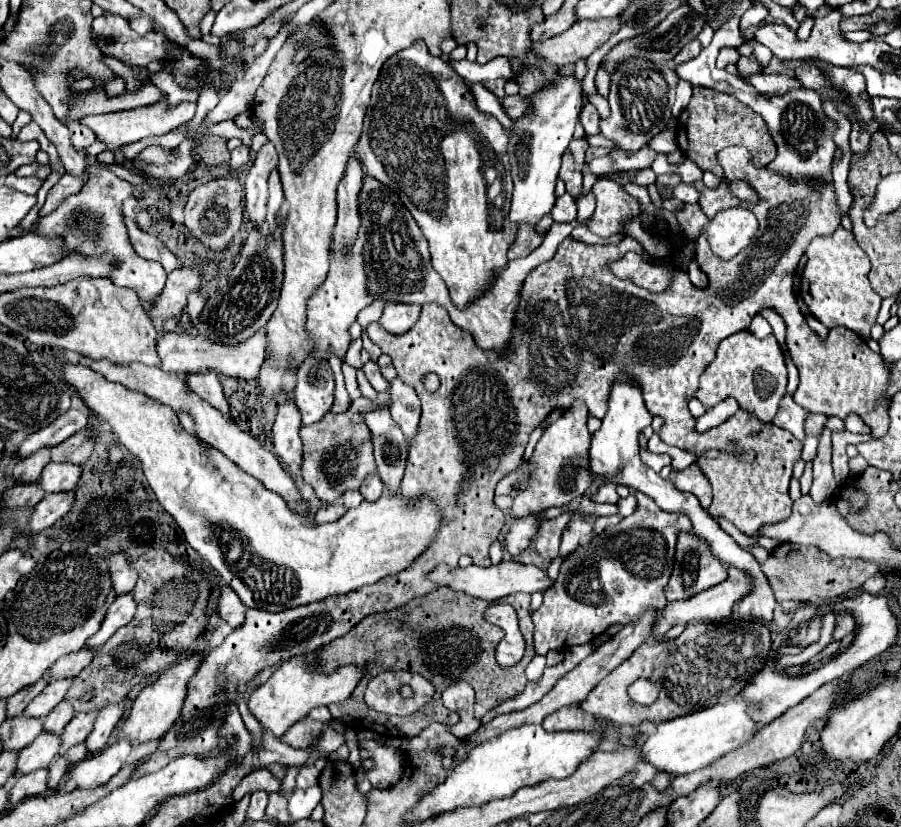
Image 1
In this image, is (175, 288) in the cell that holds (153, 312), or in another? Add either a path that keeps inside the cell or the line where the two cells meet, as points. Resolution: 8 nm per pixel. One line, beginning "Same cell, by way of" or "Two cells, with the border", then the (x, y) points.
Same cell, by way of (171, 307)

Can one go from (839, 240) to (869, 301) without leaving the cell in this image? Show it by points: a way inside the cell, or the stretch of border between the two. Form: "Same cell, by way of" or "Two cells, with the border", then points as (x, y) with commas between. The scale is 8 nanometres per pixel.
Same cell, by way of (849, 277), (867, 291)

